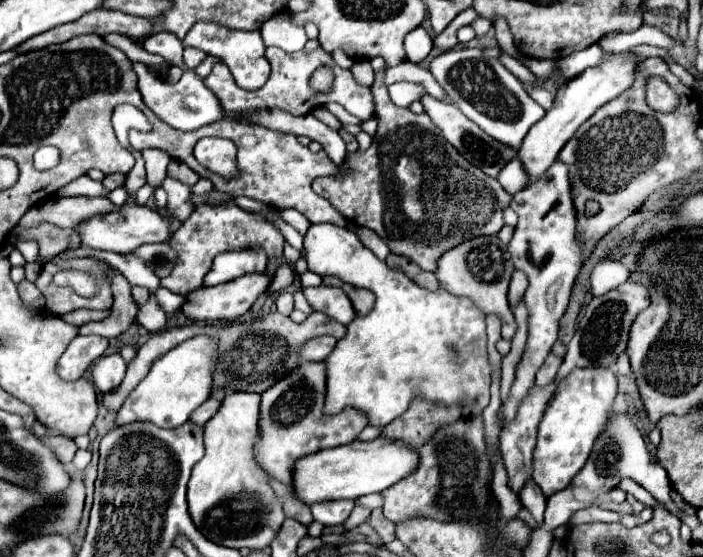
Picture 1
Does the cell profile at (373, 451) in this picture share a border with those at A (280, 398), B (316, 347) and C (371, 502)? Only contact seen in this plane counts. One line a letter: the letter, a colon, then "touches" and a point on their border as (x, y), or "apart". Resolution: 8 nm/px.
A: touches (312, 453)
B: apart
C: touches (367, 494)

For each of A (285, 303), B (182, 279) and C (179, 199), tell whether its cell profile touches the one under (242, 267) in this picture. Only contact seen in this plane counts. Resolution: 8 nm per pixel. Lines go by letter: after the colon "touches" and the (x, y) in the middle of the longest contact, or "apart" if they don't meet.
A: apart
B: touches (234, 250)
C: apart

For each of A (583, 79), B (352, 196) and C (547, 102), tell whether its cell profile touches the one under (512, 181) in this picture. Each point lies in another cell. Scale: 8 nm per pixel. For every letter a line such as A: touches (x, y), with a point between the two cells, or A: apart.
A: touches (523, 170)
B: touches (503, 187)
C: apart

